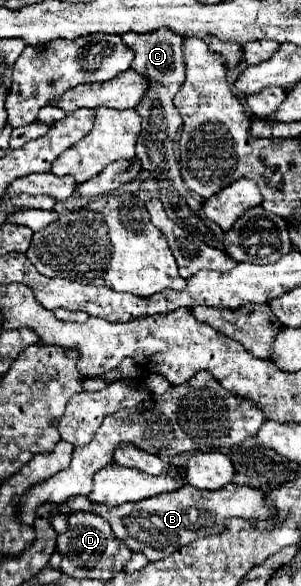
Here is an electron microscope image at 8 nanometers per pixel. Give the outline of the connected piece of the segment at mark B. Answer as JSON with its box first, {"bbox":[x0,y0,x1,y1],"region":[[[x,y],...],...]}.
{"bbox":[66,485,270,561],"region":[[[184,485],[182,489],[174,493],[160,493],[158,497],[142,499],[138,503],[126,503],[118,507],[110,505],[94,505],[88,497],[70,497],[66,501],[66,507],[74,511],[90,511],[108,521],[114,535],[132,551],[144,553],[150,561],[158,561],[162,557],[168,557],[170,553],[178,551],[182,545],[206,537],[210,533],[220,533],[224,527],[224,521],[228,517],[270,517],[270,509],[264,505],[264,493],[260,489],[252,489],[246,485],[224,485],[216,491],[202,491],[194,489],[192,485]]]}

